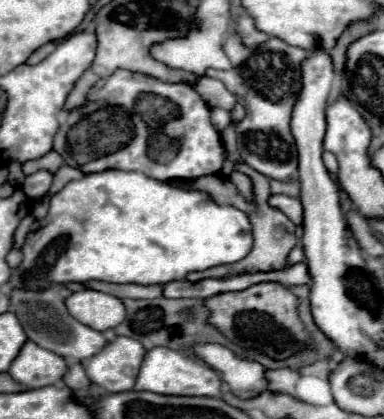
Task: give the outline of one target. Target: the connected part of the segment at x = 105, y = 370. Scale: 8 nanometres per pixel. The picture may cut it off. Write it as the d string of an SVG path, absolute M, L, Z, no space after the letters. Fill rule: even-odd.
M125 336L113 338L99 354L89 358L85 370L93 384L101 386L107 392L125 392L133 390L137 380L137 368L145 360L145 348L137 340Z

